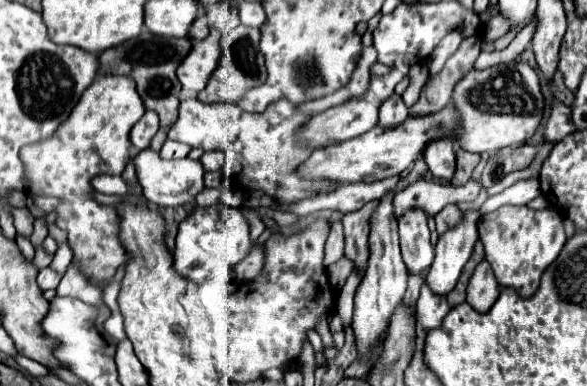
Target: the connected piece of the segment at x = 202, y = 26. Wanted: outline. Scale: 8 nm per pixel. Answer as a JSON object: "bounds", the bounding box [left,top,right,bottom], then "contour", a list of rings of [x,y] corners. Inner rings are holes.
{"bounds":[189,16,209,40],"contour":[[[201,16],[193,22],[193,28],[189,30],[189,38],[203,40],[203,38],[207,38],[207,34],[209,34],[209,20],[207,20],[207,16]]]}

